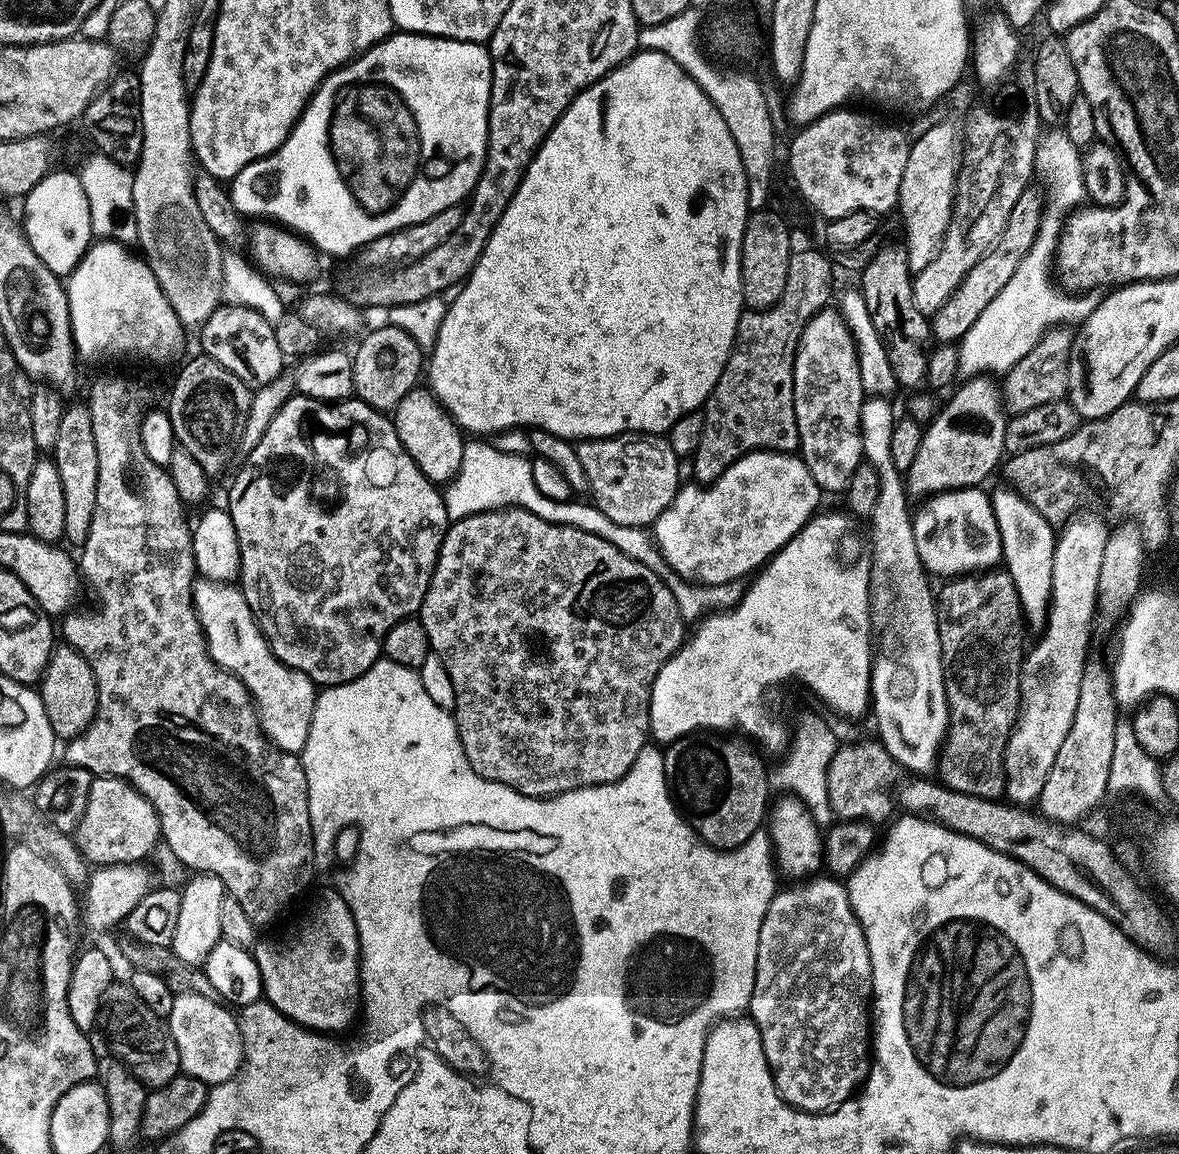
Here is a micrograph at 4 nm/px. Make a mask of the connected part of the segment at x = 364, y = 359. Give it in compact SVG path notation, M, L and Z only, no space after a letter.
M387 322L381 324L381 328L373 332L365 331L359 337L361 340L356 352L351 353L354 370L352 391L371 408L388 414L395 410L398 402L402 402L412 388L421 383L426 368L426 352L418 346L418 342L414 342L414 338L410 338L410 334L406 334L406 330Z

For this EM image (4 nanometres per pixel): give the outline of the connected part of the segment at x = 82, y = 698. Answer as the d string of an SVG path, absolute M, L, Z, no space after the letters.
M61 643L52 649L44 675L38 683L40 701L46 710L46 718L50 722L50 730L56 735L57 741L67 742L82 735L94 722L94 714L98 710L98 690L94 670L68 644Z

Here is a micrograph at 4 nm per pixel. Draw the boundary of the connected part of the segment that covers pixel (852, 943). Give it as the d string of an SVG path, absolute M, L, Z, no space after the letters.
M808 878L803 882L796 882L793 888L784 888L772 901L767 901L766 907L763 909L760 917L760 933L758 934L758 962L756 963L756 973L754 974L754 990L752 991L752 997L748 1003L746 1009L747 1015L758 1026L758 1034L762 1038L762 1050L764 1051L764 1057L768 1063L768 1068L772 1072L772 1081L776 1087L777 1094L783 1098L783 1100L789 1104L792 1108L797 1108L800 1112L830 1112L837 1108L841 1108L847 1100L851 1100L853 1096L859 1093L863 1088L865 1080L868 1078L868 1073L872 1071L872 1061L874 1059L874 1012L870 1005L873 1003L872 998L872 967L870 966L870 950L866 946L866 934L864 933L864 927L858 922L858 918L854 914L852 909L852 903L848 897L847 887L839 879L827 878L828 880L816 880L820 878Z

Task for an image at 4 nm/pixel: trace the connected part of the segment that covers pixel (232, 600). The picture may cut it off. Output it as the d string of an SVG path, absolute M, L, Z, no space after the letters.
M197 579L192 603L196 605L212 661L233 672L247 686L265 736L283 752L303 753L316 705L317 685L306 674L288 668L274 655L268 637L261 632L257 617L239 587L219 580Z

